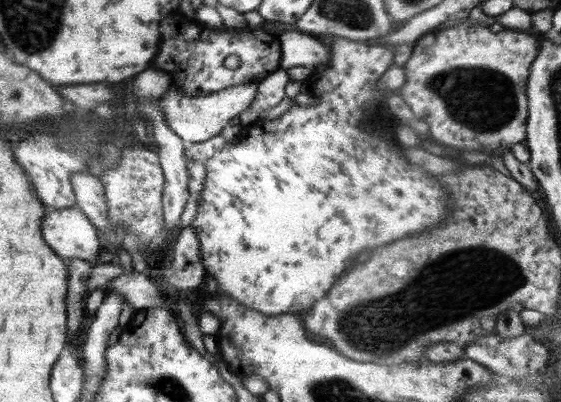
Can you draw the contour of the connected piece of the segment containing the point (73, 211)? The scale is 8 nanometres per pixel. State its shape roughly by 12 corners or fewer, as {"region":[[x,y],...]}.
{"region":[[79,207],[46,208],[40,233],[66,266],[105,246]]}

